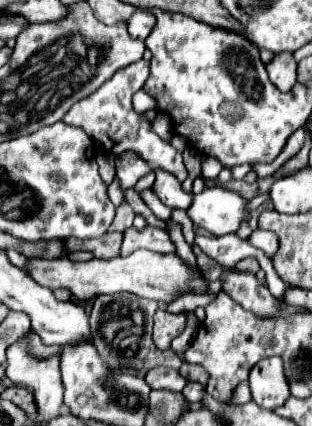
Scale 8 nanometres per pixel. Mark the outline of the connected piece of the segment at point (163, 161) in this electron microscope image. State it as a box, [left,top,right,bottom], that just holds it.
[64,59,188,181]

